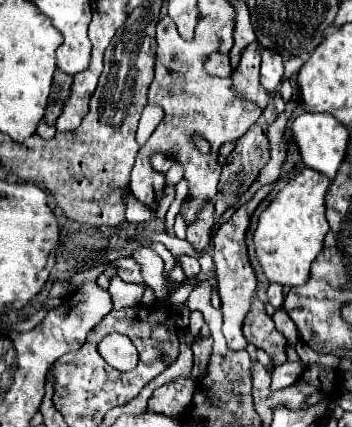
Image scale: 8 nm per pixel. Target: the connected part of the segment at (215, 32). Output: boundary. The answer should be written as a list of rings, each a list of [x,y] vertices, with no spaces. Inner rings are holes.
[[[163,17],[157,23],[157,63],[155,63],[155,79],[149,87],[149,103],[161,105],[165,117],[155,129],[155,133],[149,137],[149,141],[139,149],[131,171],[129,189],[139,201],[147,203],[149,207],[155,207],[157,197],[151,197],[151,165],[147,157],[155,151],[173,155],[173,159],[183,165],[185,169],[183,177],[189,185],[189,193],[187,193],[189,201],[181,213],[187,225],[191,225],[197,219],[197,213],[201,211],[205,201],[211,201],[217,193],[217,183],[221,175],[221,165],[217,163],[219,147],[227,141],[243,137],[245,131],[261,115],[261,107],[255,101],[249,101],[247,97],[239,95],[233,89],[231,77],[227,79],[213,77],[207,75],[203,69],[205,57],[209,53],[229,51],[231,47],[233,47],[231,27],[201,27],[201,45],[199,45],[197,41],[189,41],[189,43],[183,41],[171,19]],[[191,133],[201,133],[211,143],[209,155],[199,153],[195,145],[191,145]]]

